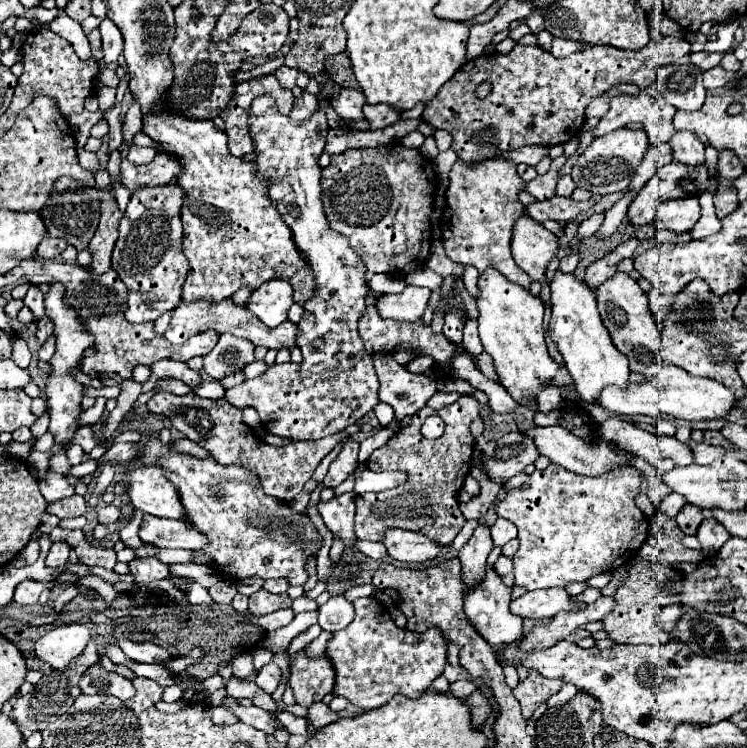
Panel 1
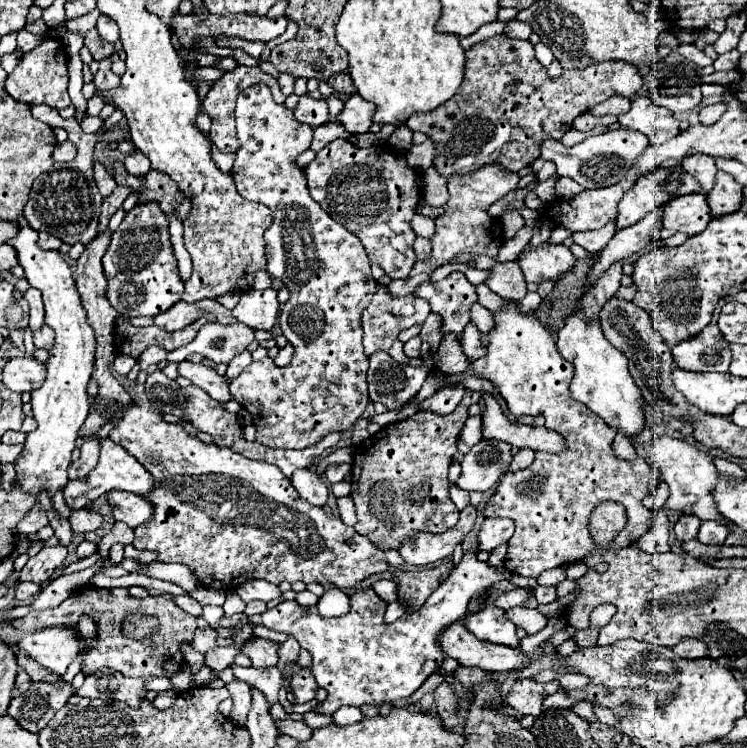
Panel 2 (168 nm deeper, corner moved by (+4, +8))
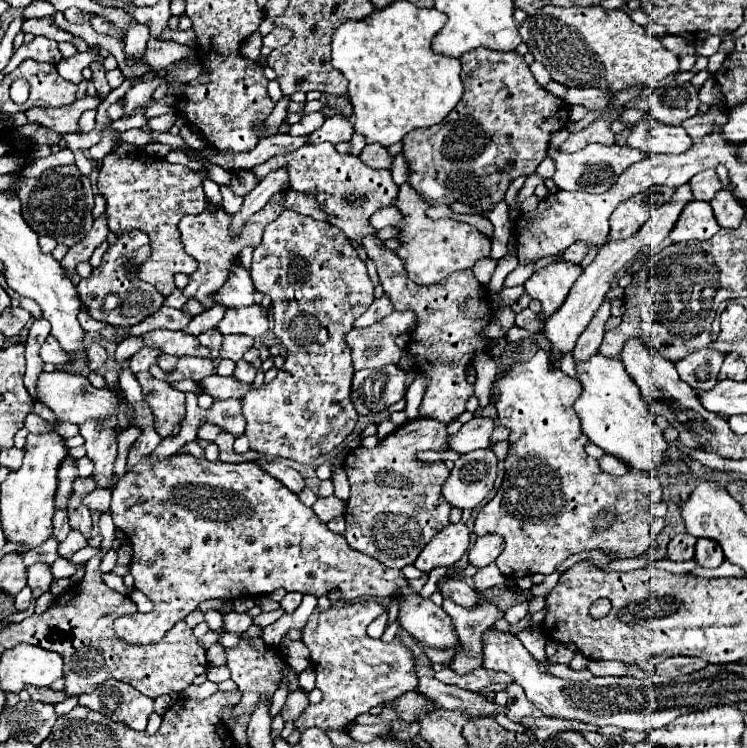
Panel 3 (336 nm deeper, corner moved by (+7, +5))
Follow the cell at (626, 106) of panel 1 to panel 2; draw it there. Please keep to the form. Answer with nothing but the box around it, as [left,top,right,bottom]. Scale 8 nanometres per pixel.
[617,97,679,145]

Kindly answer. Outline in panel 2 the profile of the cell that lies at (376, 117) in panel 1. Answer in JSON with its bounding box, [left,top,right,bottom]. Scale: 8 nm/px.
[337,93,375,135]

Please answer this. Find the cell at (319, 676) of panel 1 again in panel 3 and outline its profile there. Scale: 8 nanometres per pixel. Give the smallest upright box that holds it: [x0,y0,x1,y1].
[280,690,308,722]

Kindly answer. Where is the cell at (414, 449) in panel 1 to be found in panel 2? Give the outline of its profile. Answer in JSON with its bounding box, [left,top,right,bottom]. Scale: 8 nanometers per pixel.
[351,391,481,549]

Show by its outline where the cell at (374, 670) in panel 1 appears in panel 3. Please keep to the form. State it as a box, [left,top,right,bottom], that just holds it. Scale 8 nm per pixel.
[294,600,418,732]

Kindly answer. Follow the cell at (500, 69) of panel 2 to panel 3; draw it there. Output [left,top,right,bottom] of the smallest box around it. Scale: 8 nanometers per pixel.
[402,48,568,216]

